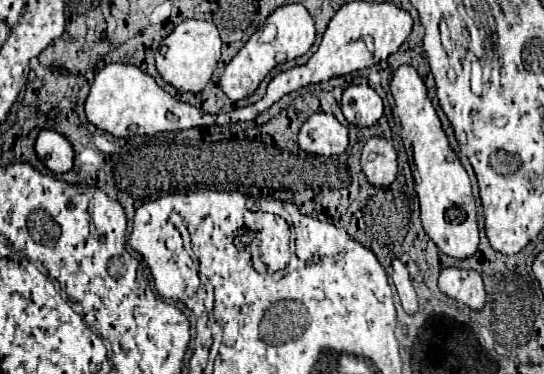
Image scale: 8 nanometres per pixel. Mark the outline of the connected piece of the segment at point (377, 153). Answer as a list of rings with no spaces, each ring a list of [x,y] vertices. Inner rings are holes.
[[[372,137],[362,149],[362,169],[374,187],[388,187],[398,173],[392,143],[382,137]]]

